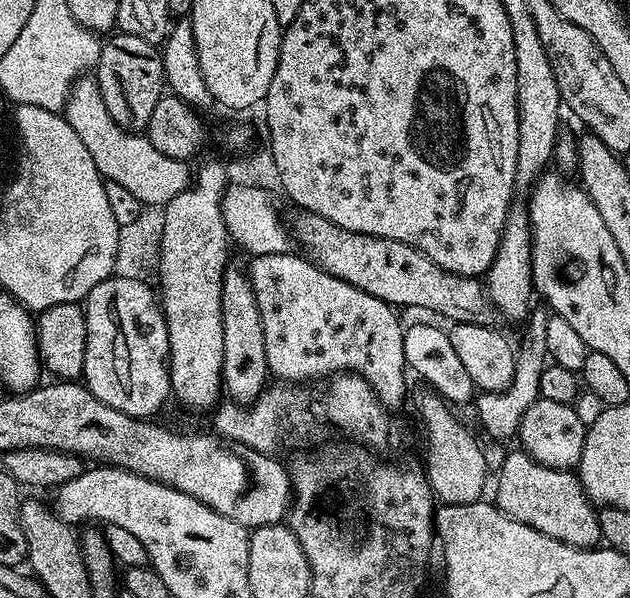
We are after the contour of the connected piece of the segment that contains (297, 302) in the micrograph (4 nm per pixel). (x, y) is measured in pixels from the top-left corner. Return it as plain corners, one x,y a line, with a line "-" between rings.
297,252
250,257
248,276
255,292
260,323
263,324
264,350
269,372
282,383
310,383
317,377
329,378
339,373
357,373
370,384
372,391
387,410
395,411
406,397
408,368
404,353
404,325
398,322
395,306
352,287
336,275
328,275
320,267

